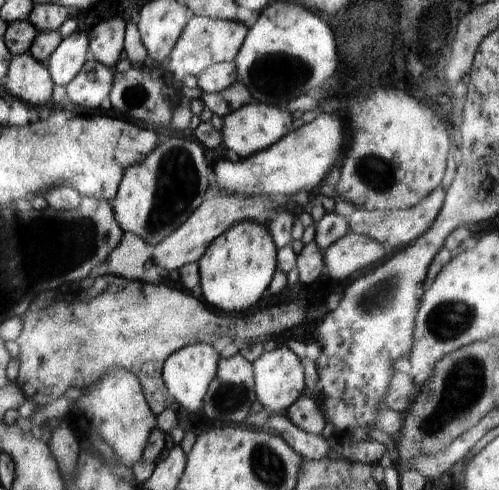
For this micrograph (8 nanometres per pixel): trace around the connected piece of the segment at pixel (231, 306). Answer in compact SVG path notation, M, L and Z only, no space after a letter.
M240 223L229 229L212 243L207 255L199 263L205 297L224 312L250 310L266 292L278 268L273 236L267 224L258 223Z

